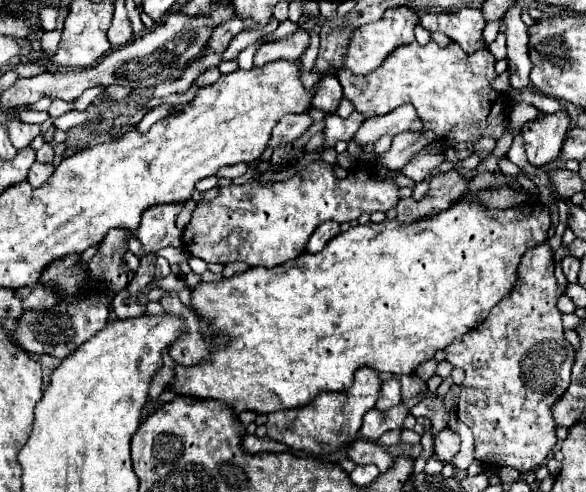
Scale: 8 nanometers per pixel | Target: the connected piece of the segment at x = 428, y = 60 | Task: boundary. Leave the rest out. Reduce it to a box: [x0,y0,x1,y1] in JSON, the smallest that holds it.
[336,40,506,144]

